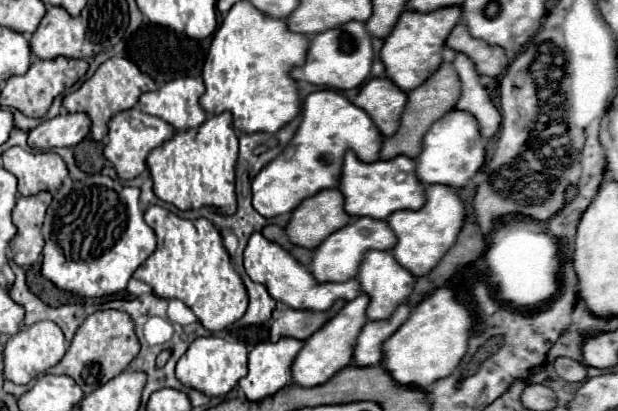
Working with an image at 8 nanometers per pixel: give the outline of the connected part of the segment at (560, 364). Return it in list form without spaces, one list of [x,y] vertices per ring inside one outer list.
[[[557,358],[555,368],[561,368],[561,378],[587,378],[585,364],[571,358]]]

